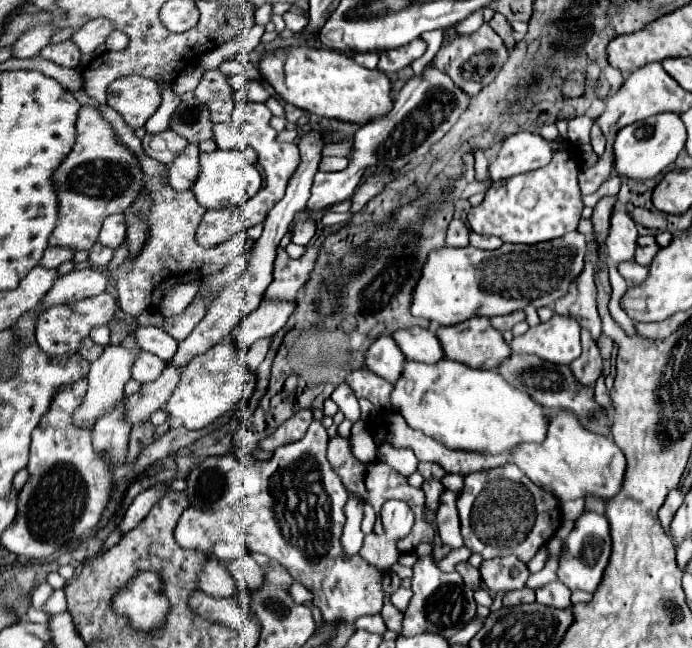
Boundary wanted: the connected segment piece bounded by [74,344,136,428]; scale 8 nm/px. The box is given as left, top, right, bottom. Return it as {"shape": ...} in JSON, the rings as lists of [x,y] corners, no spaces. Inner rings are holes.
{"shape":[[[106,346],[102,356],[90,364],[90,372],[88,372],[88,390],[86,396],[82,400],[82,404],[76,408],[74,412],[74,424],[82,426],[82,428],[90,428],[96,424],[98,418],[102,418],[106,412],[110,412],[112,408],[116,408],[116,404],[124,398],[124,384],[130,380],[132,374],[132,366],[134,366],[136,354],[132,354],[130,350],[126,350],[124,346]]]}

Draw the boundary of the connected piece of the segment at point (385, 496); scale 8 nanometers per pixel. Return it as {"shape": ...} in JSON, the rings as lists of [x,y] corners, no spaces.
{"shape":[[[336,434],[334,438],[330,438],[330,442],[328,442],[328,462],[330,462],[330,466],[334,468],[334,472],[342,478],[346,490],[358,494],[358,496],[362,498],[362,502],[366,502],[366,504],[370,504],[370,506],[374,508],[374,512],[376,512],[376,526],[374,526],[374,532],[382,532],[380,508],[382,508],[382,504],[384,504],[386,500],[392,500],[392,498],[394,498],[394,500],[402,500],[402,502],[406,502],[406,504],[412,508],[416,520],[414,520],[412,532],[410,532],[406,538],[402,538],[402,540],[398,542],[398,550],[400,550],[402,554],[412,552],[412,550],[418,546],[418,542],[422,542],[422,538],[426,538],[426,534],[430,534],[430,540],[434,538],[432,526],[426,526],[426,524],[422,522],[424,492],[422,492],[420,488],[412,488],[412,486],[406,482],[406,478],[404,478],[402,474],[398,474],[396,470],[392,470],[392,468],[390,468],[388,464],[384,464],[384,462],[368,462],[368,464],[364,464],[364,462],[356,460],[354,454],[352,454],[350,438],[342,438],[342,436],[338,436],[338,434]]]}

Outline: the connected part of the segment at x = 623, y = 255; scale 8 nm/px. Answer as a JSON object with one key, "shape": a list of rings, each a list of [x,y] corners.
{"shape":[[[616,204],[616,206],[612,208],[610,234],[608,234],[608,240],[606,240],[608,258],[610,258],[612,262],[632,260],[634,250],[636,250],[636,240],[638,240],[638,232],[636,232],[634,220],[626,214],[626,210],[622,210],[622,208]]]}

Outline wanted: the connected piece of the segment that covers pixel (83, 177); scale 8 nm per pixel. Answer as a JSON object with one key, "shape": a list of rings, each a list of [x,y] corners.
{"shape":[[[82,106],[76,122],[76,144],[60,162],[52,178],[58,196],[58,222],[50,234],[48,246],[64,246],[70,250],[90,250],[98,240],[98,232],[106,216],[126,212],[144,186],[144,172],[138,160],[118,144],[118,136],[100,112]]]}

